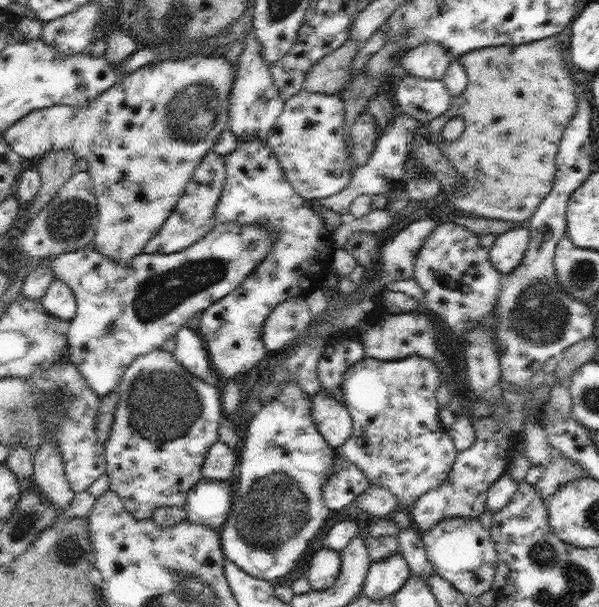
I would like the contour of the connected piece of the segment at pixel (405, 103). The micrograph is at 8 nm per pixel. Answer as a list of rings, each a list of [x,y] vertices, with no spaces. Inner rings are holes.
[[[406,76],[398,84],[396,104],[403,113],[428,123],[444,115],[452,105],[453,97],[443,80],[427,80]]]

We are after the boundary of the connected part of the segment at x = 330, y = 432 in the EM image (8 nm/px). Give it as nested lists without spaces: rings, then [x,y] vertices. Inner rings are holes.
[[[322,390],[311,395],[310,402],[312,420],[320,434],[333,449],[342,446],[353,433],[353,420],[345,403]]]

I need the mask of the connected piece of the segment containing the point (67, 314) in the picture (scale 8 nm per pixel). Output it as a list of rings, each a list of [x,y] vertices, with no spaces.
[[[52,280],[47,293],[38,301],[38,305],[48,311],[63,326],[75,317],[77,311],[73,290],[63,280]]]

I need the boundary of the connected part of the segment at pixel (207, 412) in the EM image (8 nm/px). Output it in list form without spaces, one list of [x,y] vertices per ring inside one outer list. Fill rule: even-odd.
[[[154,349],[153,352],[138,356],[128,365],[128,368],[124,371],[124,375],[122,375],[122,379],[120,379],[120,382],[113,391],[118,394],[118,406],[116,407],[110,437],[108,437],[108,441],[103,444],[104,458],[106,459],[105,473],[108,474],[110,478],[109,490],[116,492],[116,494],[122,498],[126,509],[138,520],[153,518],[154,511],[161,506],[185,508],[188,491],[203,477],[202,467],[206,453],[212,444],[218,440],[218,428],[224,418],[220,388],[212,386],[212,382],[200,379],[200,377],[190,373],[188,369],[184,368],[184,365],[180,364],[172,352],[166,352],[163,349]]]

